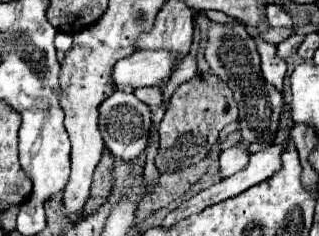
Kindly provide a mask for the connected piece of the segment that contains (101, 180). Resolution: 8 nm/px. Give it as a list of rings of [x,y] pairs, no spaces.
[[[105,150],[101,162],[95,168],[93,186],[91,186],[91,198],[89,198],[87,206],[83,208],[81,216],[87,216],[87,214],[95,212],[97,206],[101,206],[105,202],[105,198],[109,194],[109,188],[111,188],[111,170],[113,170],[113,156]]]

